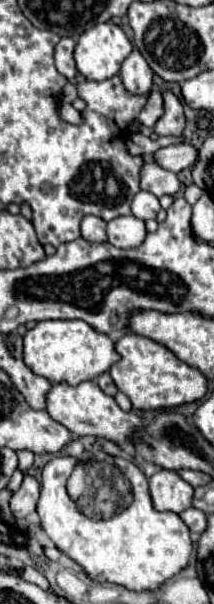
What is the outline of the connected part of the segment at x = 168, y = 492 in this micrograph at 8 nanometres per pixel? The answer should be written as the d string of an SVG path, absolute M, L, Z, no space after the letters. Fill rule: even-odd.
M161 468L149 478L149 492L153 498L153 506L157 510L169 512L183 512L191 508L193 500L193 486L187 484L175 470Z

